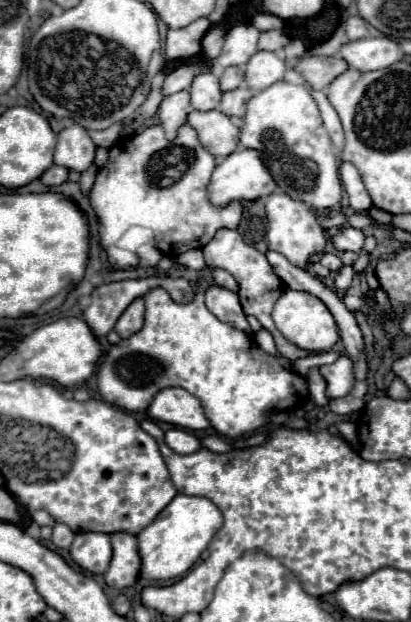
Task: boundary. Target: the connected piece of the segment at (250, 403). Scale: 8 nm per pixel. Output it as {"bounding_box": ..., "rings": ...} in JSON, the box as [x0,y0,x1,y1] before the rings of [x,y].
{"bounding_box":[97,279,309,439],"rings":[[[205,279],[193,281],[193,287],[195,287],[195,297],[185,305],[175,303],[169,297],[169,293],[161,287],[155,287],[143,297],[145,299],[143,329],[131,335],[129,339],[123,339],[119,345],[115,345],[99,367],[97,385],[103,399],[125,411],[139,413],[139,411],[147,411],[149,403],[161,389],[183,387],[201,399],[211,425],[229,439],[237,439],[241,435],[253,433],[255,429],[269,425],[269,417],[273,413],[293,411],[305,405],[309,399],[307,379],[285,367],[279,357],[259,349],[259,345],[249,333],[237,329],[233,323],[223,323],[215,315],[211,315],[211,311],[205,307],[205,291],[209,289],[209,283]]]}

